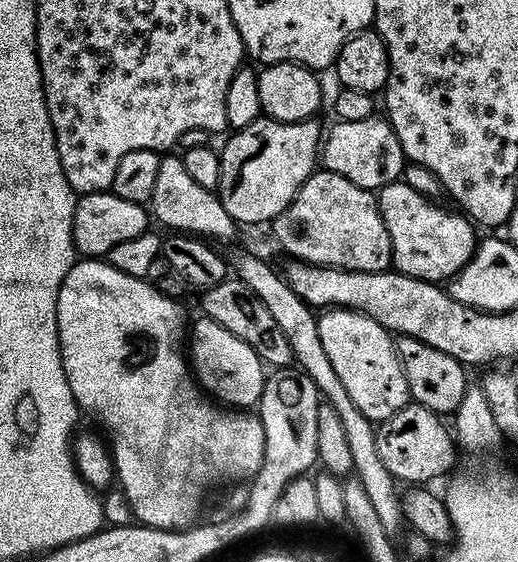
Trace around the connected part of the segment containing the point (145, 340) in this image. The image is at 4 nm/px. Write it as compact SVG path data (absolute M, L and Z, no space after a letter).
M83 257L71 266L69 273L65 273L65 281L61 281L55 312L57 313L57 329L59 330L59 352L65 369L65 377L69 381L69 389L73 389L76 404L86 414L88 411L111 434L109 452L113 460L113 471L117 476L117 483L119 479L124 493L127 494L128 501L131 502L132 509L135 510L136 517L134 518L140 524L169 531L180 531L190 527L200 518L200 516L198 517L199 510L203 507L203 498L206 497L210 487L219 487L222 483L231 483L234 479L245 478L246 475L247 478L254 476L255 472L263 466L265 433L258 414L248 413L243 409L224 409L218 402L212 401L204 394L198 382L193 378L189 359L185 354L183 311L169 296L162 295L151 284L151 281L129 277L129 273L121 273L121 269L117 269L102 258Z

